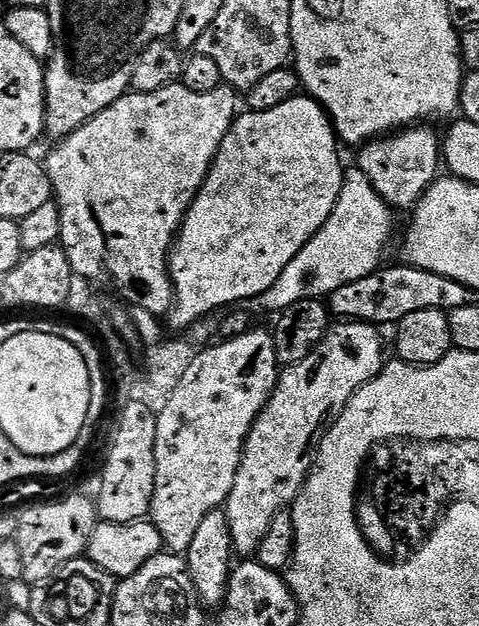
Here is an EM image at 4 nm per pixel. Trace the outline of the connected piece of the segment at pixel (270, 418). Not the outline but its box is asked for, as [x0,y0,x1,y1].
[223,320,387,558]

